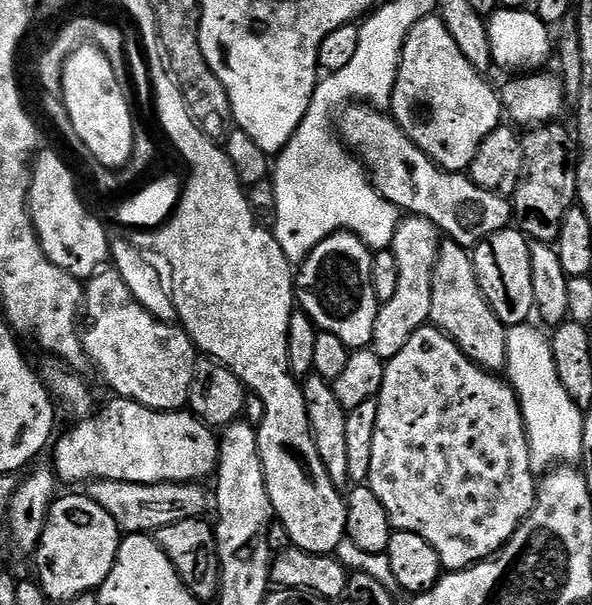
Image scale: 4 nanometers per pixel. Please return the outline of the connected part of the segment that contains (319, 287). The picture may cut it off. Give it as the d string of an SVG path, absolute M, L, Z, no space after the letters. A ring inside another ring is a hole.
M353 232L327 236L299 265L295 277L295 299L321 332L334 334L349 350L367 348L374 338L374 322L381 303L374 294L372 281L373 249L367 248Z

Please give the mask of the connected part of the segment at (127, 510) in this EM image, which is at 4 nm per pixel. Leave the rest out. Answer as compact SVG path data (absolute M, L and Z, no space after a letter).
M94 480L87 485L86 494L94 502L98 502L98 506L102 506L102 510L106 510L106 514L110 514L110 518L114 518L121 533L143 532L152 534L174 522L201 519L207 508L209 511L210 496L209 493L207 496L200 488L203 487L196 482L190 484L131 484L130 482L114 482L113 480Z

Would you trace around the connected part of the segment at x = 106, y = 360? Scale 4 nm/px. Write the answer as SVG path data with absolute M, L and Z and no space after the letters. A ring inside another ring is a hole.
M101 270L87 281L82 305L82 331L85 357L100 371L100 376L121 400L133 400L159 412L178 412L188 404L190 386L198 359L198 349L183 327L154 318L130 294L130 286L114 270Z

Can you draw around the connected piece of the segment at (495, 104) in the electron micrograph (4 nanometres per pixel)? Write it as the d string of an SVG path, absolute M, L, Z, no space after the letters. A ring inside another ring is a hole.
M439 15L422 18L404 39L390 115L439 168L467 173L478 146L502 124L502 105L497 89L484 81L479 70L466 60Z

